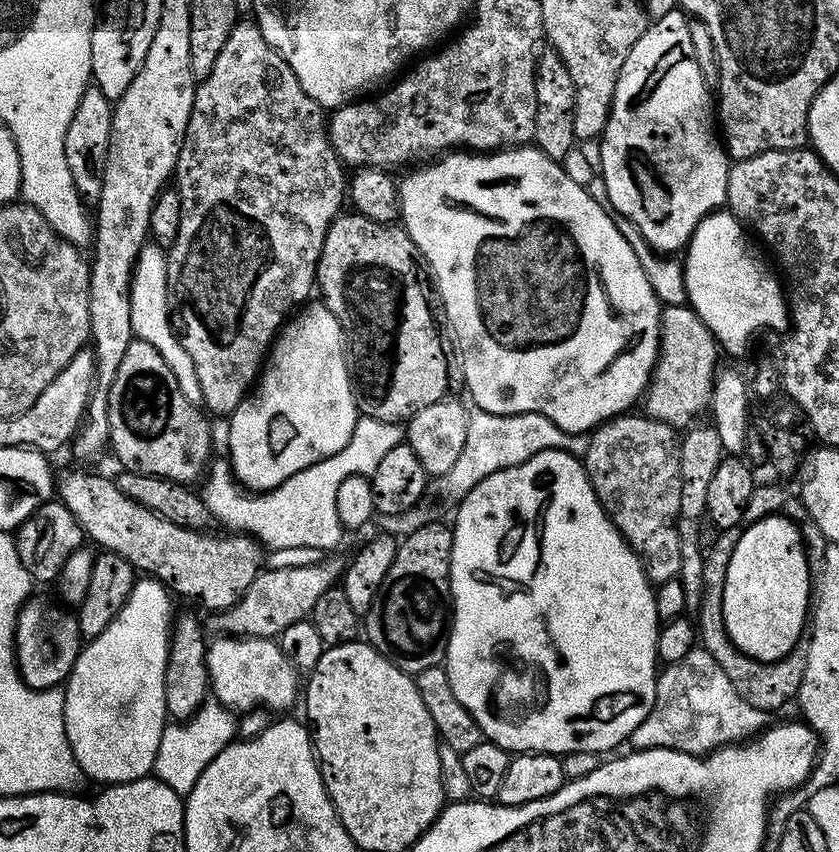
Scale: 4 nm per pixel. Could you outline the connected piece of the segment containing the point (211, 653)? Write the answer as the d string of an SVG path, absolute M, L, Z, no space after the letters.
M225 636L215 637L216 641L208 644L208 653L204 665L208 667L208 683L215 703L224 705L229 710L243 714L252 708L266 708L273 713L280 714L283 708L288 708L292 703L297 703L298 693L301 691L301 681L298 679L296 667L282 654L279 643L267 636Z

